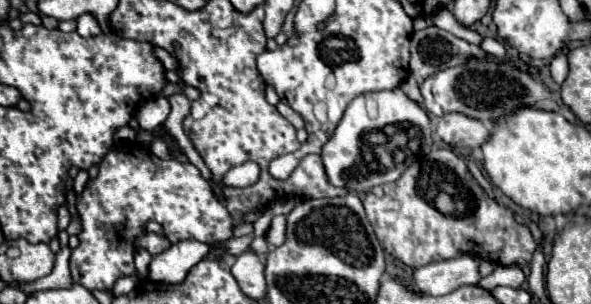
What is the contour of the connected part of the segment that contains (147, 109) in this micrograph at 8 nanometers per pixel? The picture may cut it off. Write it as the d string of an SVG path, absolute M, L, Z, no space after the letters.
M156 96L156 98L146 100L138 108L136 120L138 120L138 126L142 130L154 130L154 128L160 128L164 124L164 120L168 118L168 114L170 114L168 100L164 96Z

